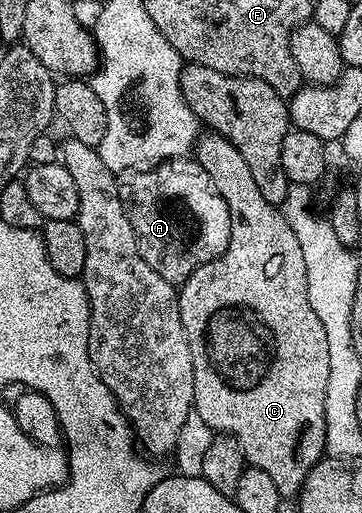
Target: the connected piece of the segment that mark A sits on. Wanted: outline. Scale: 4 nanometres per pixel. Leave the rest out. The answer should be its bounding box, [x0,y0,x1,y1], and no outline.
[118,159,230,283]

